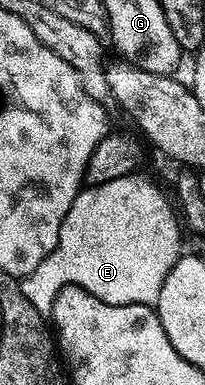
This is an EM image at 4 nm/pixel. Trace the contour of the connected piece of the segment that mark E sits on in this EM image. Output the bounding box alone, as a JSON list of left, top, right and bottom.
[20,176,183,314]

